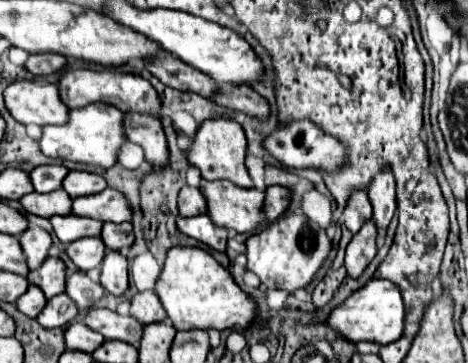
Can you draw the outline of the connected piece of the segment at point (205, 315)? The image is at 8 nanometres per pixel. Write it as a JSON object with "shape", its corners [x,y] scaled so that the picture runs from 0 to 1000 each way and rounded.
{"shape":[[[372,680],[359,691],[350,741],[333,774],[329,807],[346,829],[359,873],[376,906],[530,906],[547,840],[543,829],[500,780],[487,741],[479,741],[449,697],[423,680]]]}

